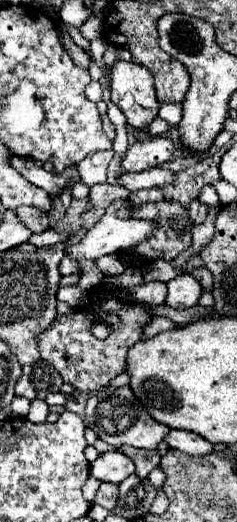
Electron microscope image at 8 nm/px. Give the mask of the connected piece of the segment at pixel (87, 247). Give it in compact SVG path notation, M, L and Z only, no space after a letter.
M117 199L107 213L87 231L87 237L67 247L67 255L75 261L79 259L99 259L109 253L125 253L135 245L145 241L151 233L159 229L157 221L151 219L119 219L115 217L115 209L121 205Z

